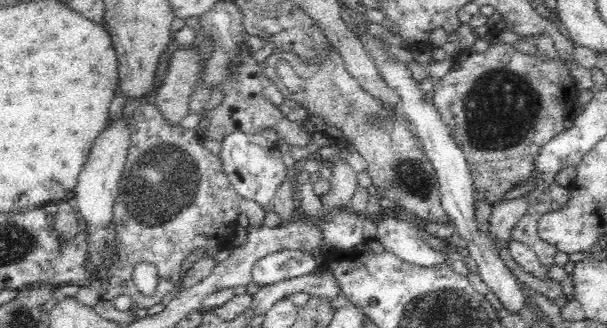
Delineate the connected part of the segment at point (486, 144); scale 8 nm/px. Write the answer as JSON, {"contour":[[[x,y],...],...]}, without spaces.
{"contour":[[[504,21],[504,26],[492,26],[489,31],[492,42],[488,41],[487,50],[459,52],[451,70],[444,77],[435,80],[431,103],[465,156],[475,200],[485,200],[494,205],[514,186],[527,182],[532,176],[533,160],[540,149],[567,130],[564,122],[576,104],[579,91],[570,76],[571,71],[561,60],[548,57],[548,54],[528,41],[508,42],[508,38],[504,38],[504,34],[516,34],[511,22]]]}

